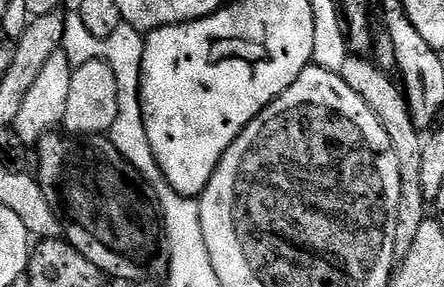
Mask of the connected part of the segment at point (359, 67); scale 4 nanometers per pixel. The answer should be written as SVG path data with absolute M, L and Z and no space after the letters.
M349 56L346 64L342 64L340 78L366 100L366 104L378 116L382 128L386 128L386 136L390 136L390 144L394 144L394 156L398 156L398 172L400 173L400 203L394 228L394 252L397 259L403 260L406 252L410 252L410 244L414 244L414 236L418 228L422 228L426 217L426 203L422 196L422 144L424 138L416 129L408 112L408 102L404 99L403 89L394 81L393 75L377 66L366 56Z

